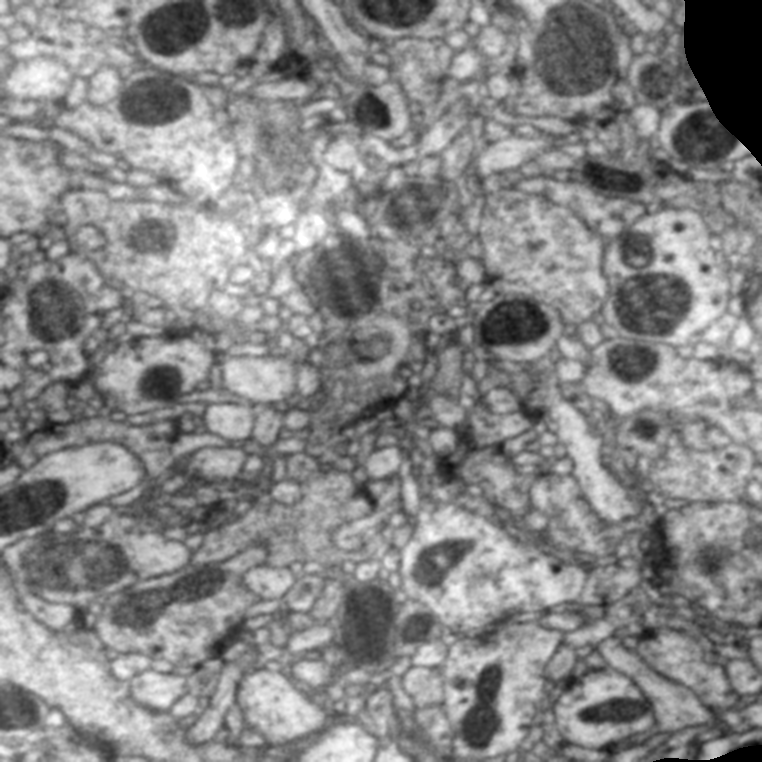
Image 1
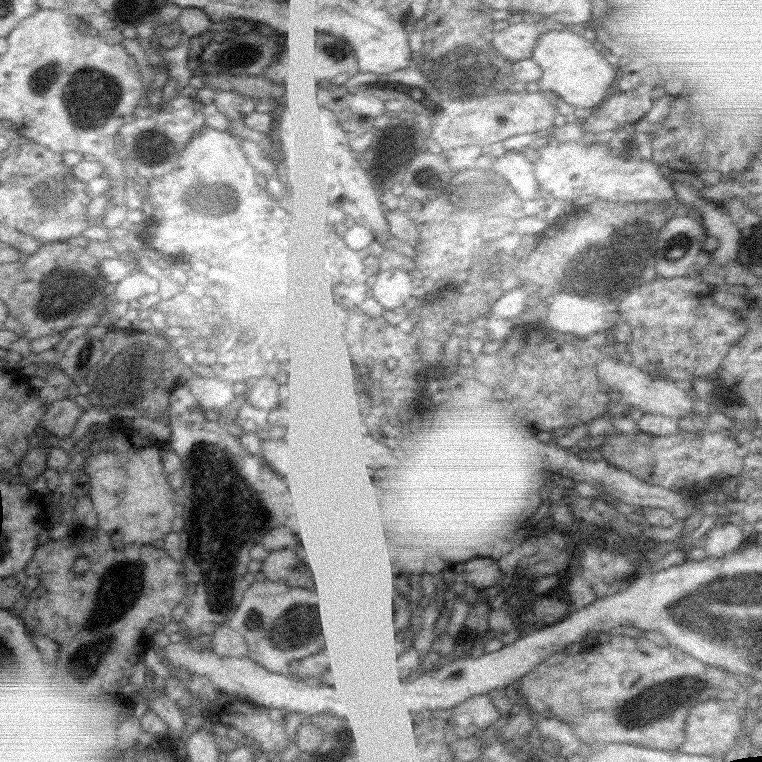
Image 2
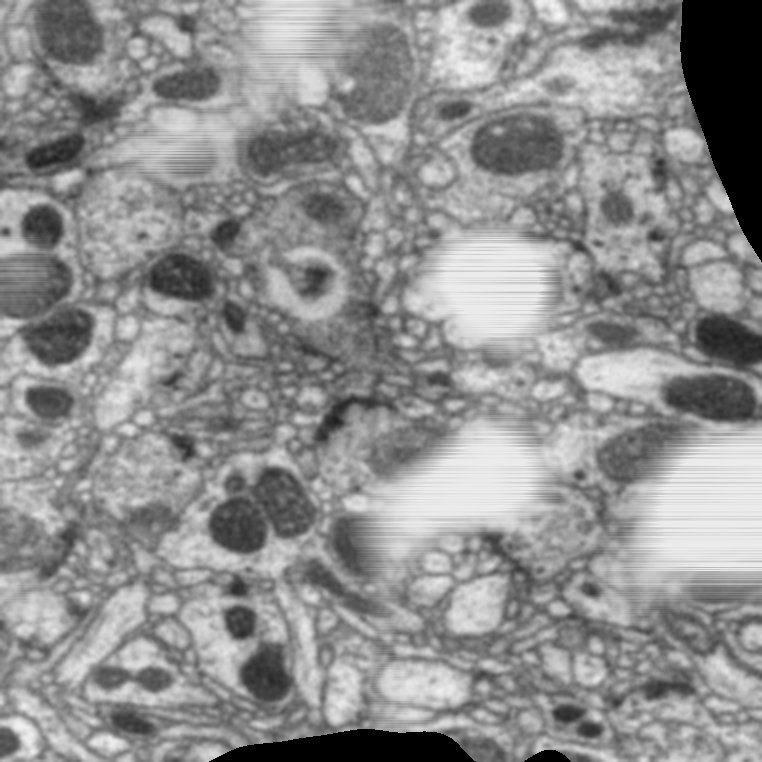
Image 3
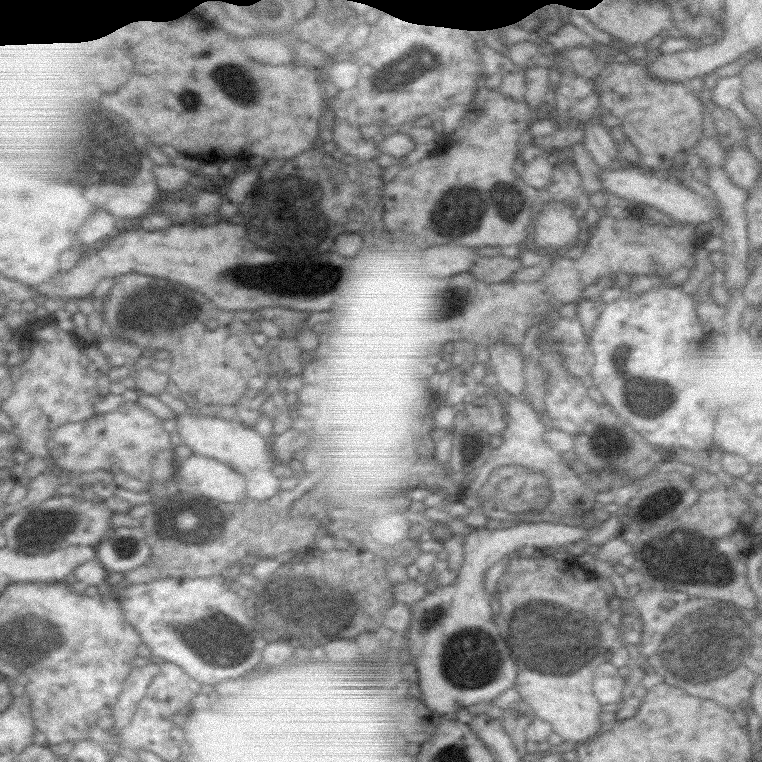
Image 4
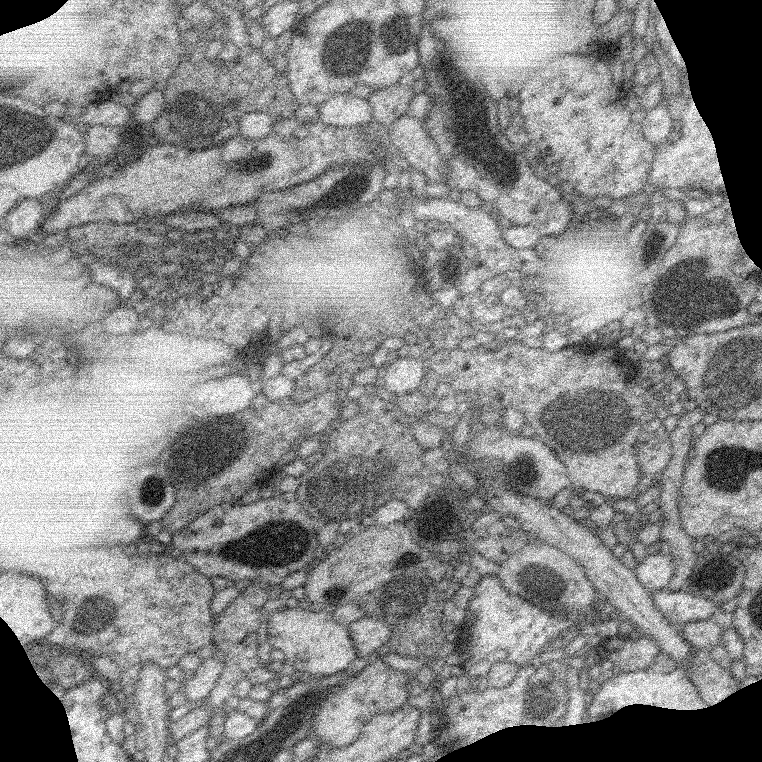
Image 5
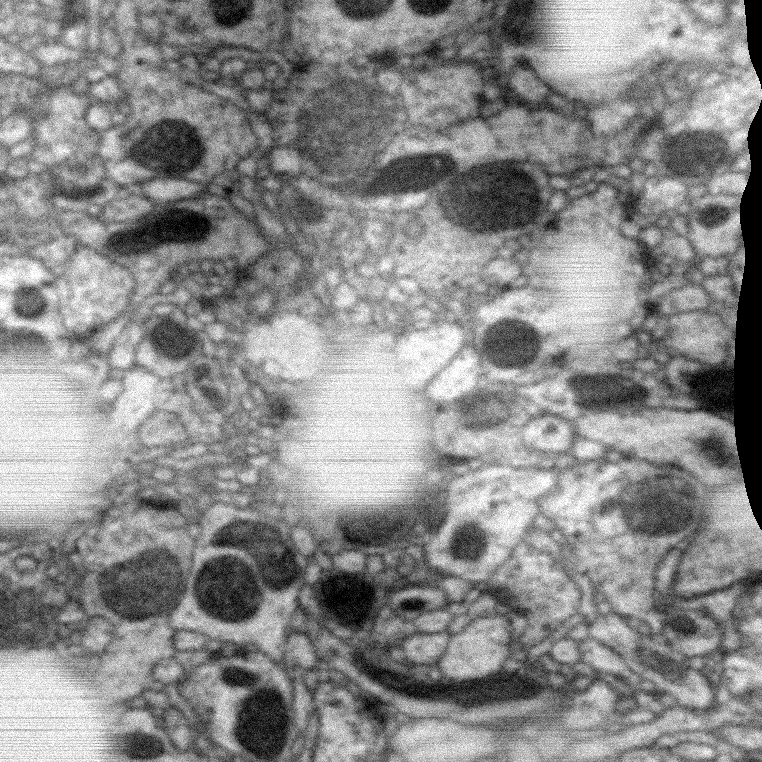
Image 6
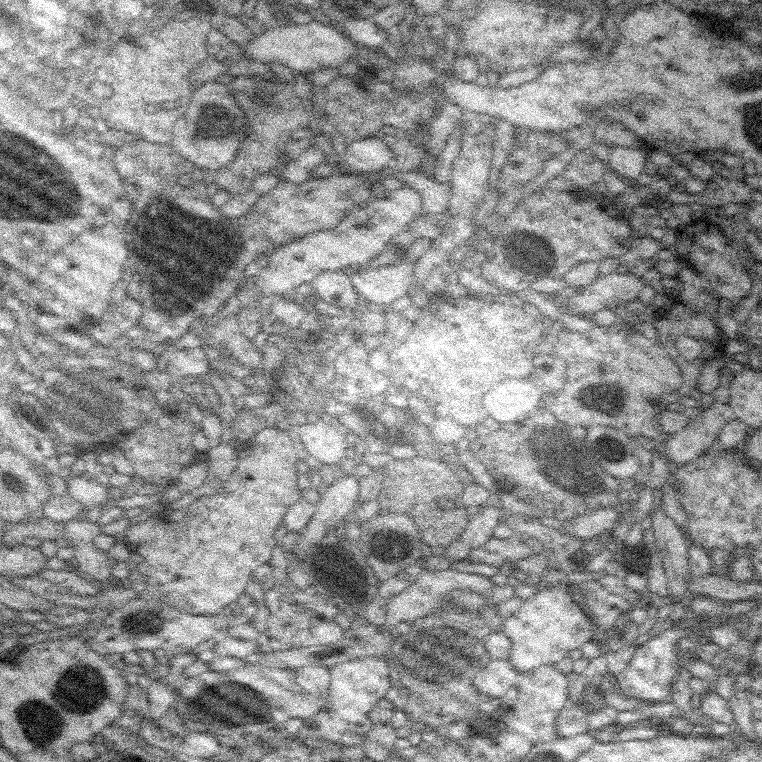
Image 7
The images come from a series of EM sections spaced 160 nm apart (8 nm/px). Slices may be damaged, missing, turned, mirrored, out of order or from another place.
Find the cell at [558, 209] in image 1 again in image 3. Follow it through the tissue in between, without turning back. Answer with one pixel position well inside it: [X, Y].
[124, 218]

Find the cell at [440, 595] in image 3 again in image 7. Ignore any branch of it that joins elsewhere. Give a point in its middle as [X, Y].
[498, 676]

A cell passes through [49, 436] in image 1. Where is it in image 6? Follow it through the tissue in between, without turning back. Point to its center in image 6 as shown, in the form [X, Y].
[570, 393]

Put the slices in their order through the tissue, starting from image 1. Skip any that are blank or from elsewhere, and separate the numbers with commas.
1, 3, 6, 4, 5, 2, 7

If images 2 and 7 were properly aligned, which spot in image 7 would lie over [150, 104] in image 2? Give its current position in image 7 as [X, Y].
[143, 662]

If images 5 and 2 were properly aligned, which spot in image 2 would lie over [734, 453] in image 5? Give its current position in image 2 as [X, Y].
[81, 120]

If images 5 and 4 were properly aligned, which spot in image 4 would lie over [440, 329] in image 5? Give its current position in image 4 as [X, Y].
[448, 499]

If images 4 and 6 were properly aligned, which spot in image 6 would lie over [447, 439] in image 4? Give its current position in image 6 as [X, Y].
[217, 371]

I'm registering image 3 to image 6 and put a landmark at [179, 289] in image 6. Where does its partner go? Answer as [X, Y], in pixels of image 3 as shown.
[198, 227]

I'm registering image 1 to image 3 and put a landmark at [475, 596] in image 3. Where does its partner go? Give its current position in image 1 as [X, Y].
[259, 684]

